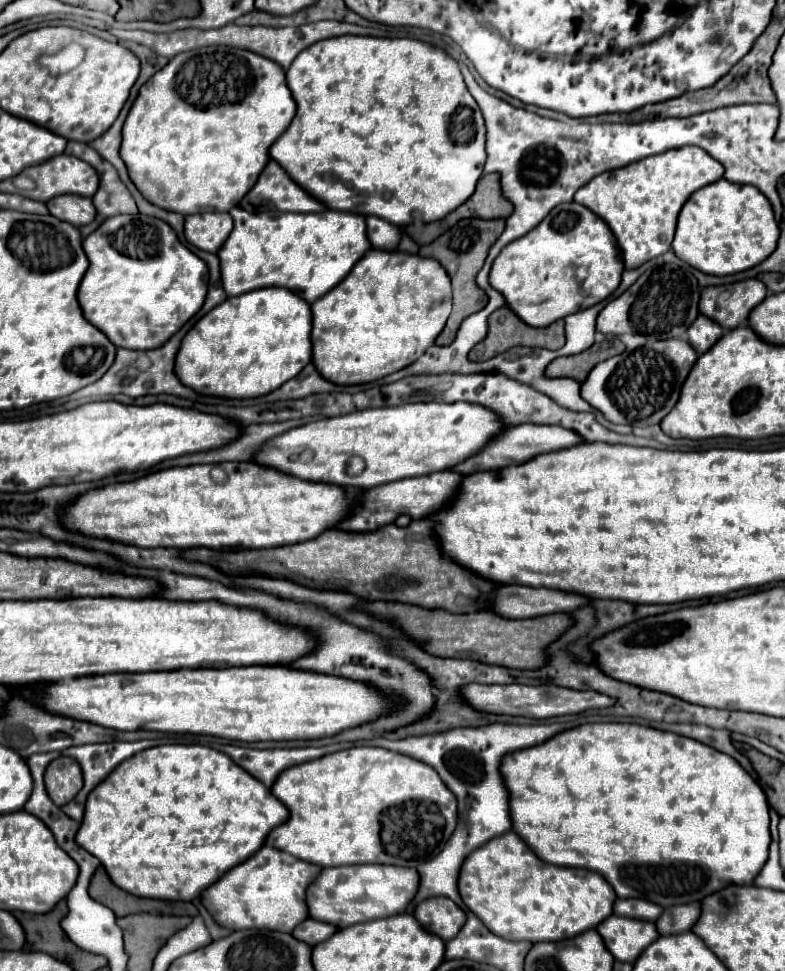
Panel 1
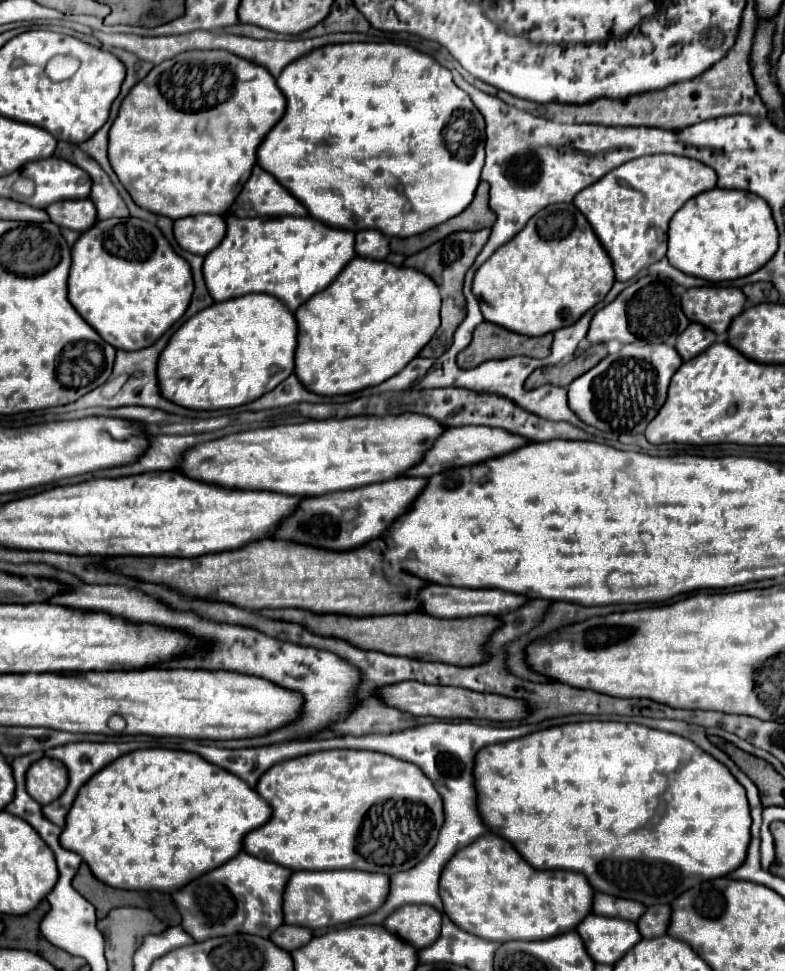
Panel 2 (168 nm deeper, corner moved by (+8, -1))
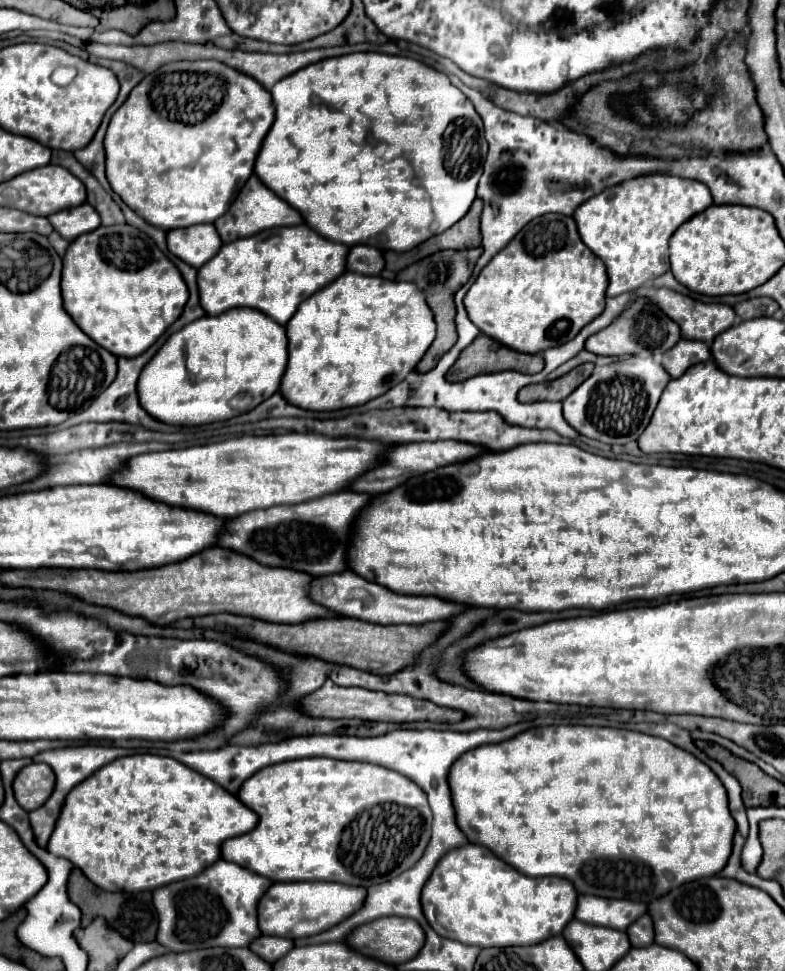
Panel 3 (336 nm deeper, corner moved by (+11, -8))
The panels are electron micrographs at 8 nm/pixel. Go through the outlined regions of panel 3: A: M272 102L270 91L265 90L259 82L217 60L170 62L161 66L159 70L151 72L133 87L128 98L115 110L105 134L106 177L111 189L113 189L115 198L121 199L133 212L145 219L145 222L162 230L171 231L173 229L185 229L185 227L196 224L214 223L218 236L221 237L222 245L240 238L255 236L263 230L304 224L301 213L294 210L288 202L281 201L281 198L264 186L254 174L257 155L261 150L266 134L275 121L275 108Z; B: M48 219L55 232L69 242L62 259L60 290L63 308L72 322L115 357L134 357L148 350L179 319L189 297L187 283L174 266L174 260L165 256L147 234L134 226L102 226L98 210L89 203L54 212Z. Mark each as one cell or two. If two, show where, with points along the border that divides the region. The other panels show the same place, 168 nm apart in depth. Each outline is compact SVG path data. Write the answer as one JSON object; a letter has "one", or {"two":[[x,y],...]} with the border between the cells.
{"A":{"two":[[253,173],[233,198],[214,223]]},"B":{"two":[[101,226],[86,233],[81,233],[69,243]]}}

